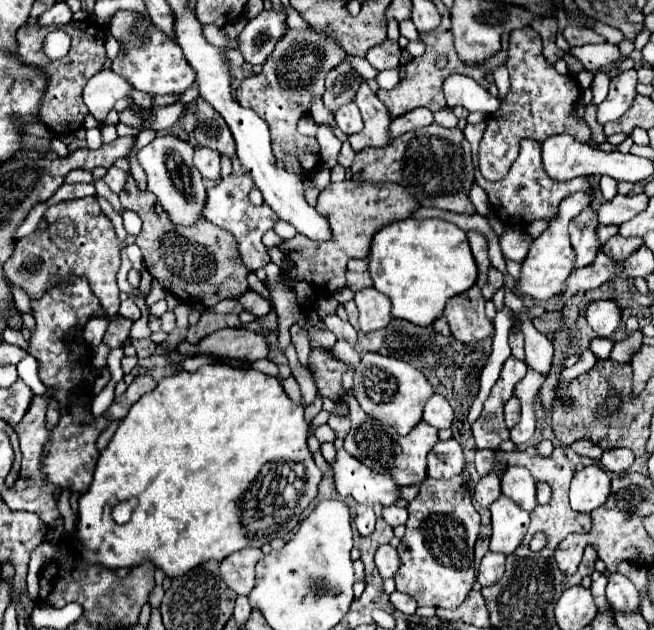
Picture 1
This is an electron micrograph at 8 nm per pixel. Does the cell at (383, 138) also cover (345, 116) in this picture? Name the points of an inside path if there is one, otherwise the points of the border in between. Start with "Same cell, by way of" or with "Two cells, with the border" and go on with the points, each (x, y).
Two cells, with the border (349, 136), (352, 136), (356, 133), (360, 133), (360, 131), (362, 131), (363, 129), (363, 119), (360, 110), (358, 109), (356, 103), (353, 102)

